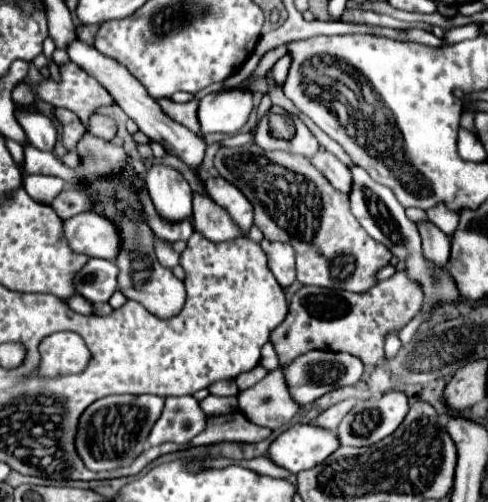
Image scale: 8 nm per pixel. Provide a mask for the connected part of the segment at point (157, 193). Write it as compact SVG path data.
M154 163L144 175L148 195L164 221L178 223L192 217L192 189L188 181L172 167Z

